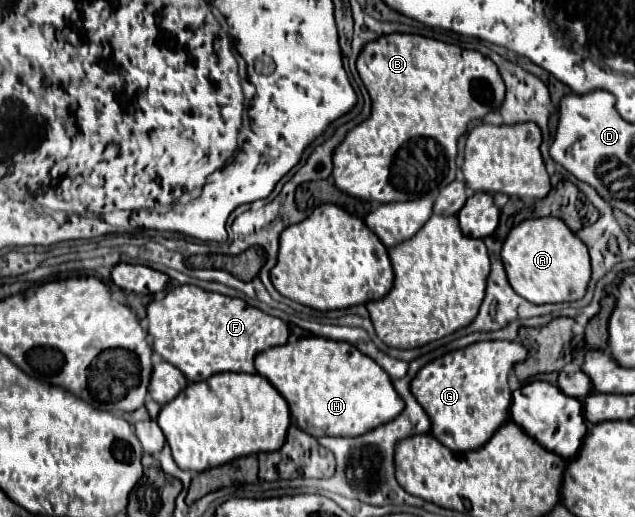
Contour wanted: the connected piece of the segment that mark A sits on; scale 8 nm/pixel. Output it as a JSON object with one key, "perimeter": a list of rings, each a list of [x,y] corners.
{"perimeter":[[[556,217],[526,219],[516,225],[504,241],[502,261],[512,289],[534,305],[582,299],[590,281],[590,257],[586,245]]]}

